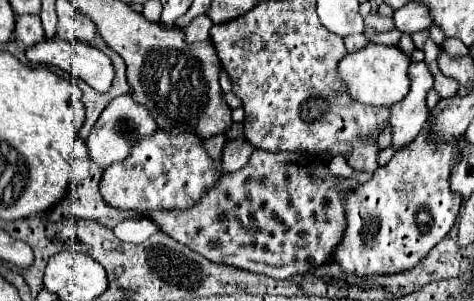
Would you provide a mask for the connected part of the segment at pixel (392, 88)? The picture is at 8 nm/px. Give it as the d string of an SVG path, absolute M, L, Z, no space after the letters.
M369 43L363 51L347 53L339 61L337 73L345 85L347 95L353 101L357 101L361 105L391 109L393 105L401 103L401 99L405 99L409 93L409 77L407 77L409 63L411 63L411 59L405 53L401 53L397 47Z

